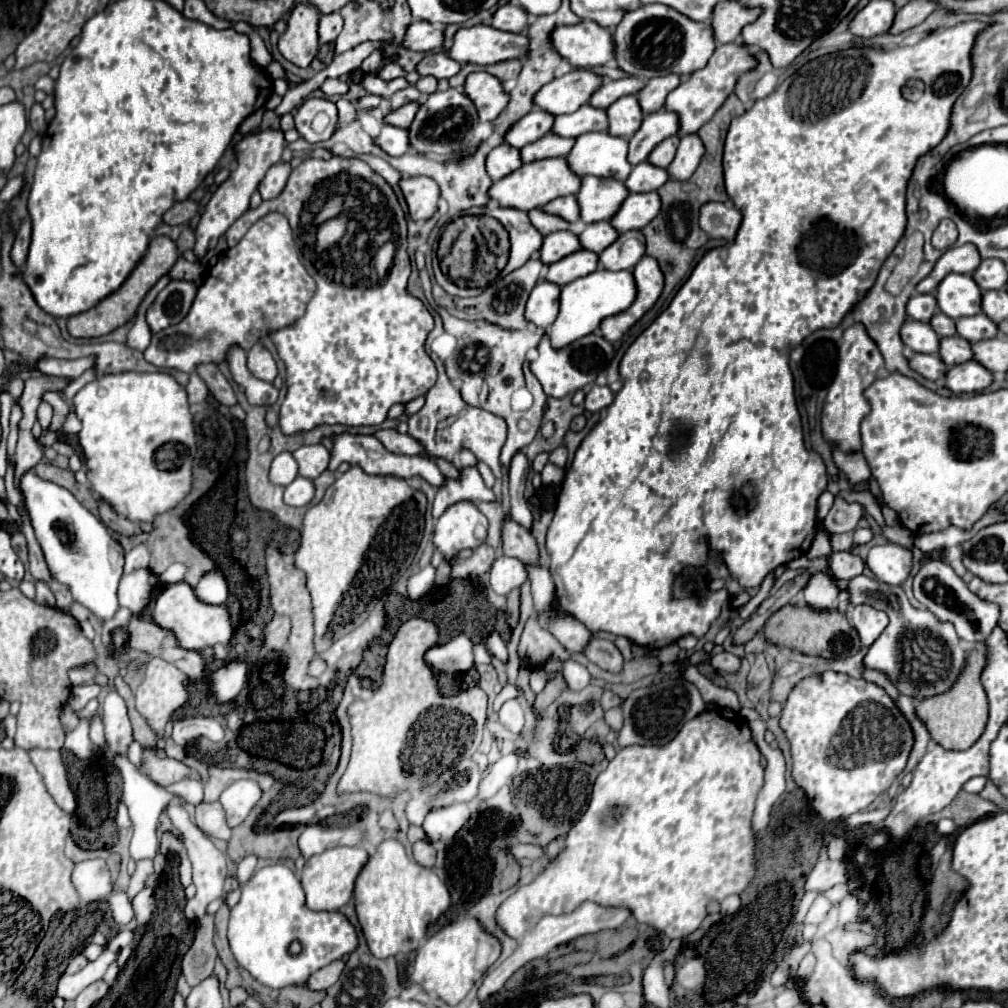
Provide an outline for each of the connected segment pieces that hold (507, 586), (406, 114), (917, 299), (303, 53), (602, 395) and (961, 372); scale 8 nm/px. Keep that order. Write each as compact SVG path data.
M500 556L494 560L490 568L490 586L496 594L506 596L510 590L520 588L520 584L526 580L524 564L518 558L512 556Z
M408 102L408 104L392 110L390 114L386 114L384 122L386 124L392 124L392 126L398 126L398 128L406 128L414 120L416 110L418 110L418 102Z
M912 294L906 304L906 314L912 320L920 320L920 322L928 322L936 310L938 304L934 294Z
M296 4L288 18L286 32L278 40L280 54L300 66L306 68L318 54L318 18L320 12L312 4Z
M592 386L592 390L586 394L584 408L588 412L600 412L606 406L610 406L614 400L614 392L608 386Z
M968 360L964 364L952 366L944 376L946 388L956 394L958 392L982 392L986 386L990 386L990 382L992 382L992 374L976 360Z

